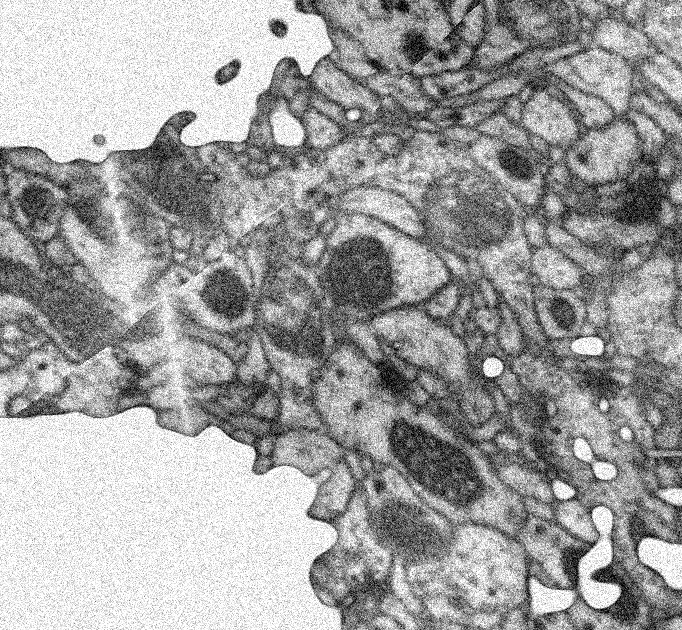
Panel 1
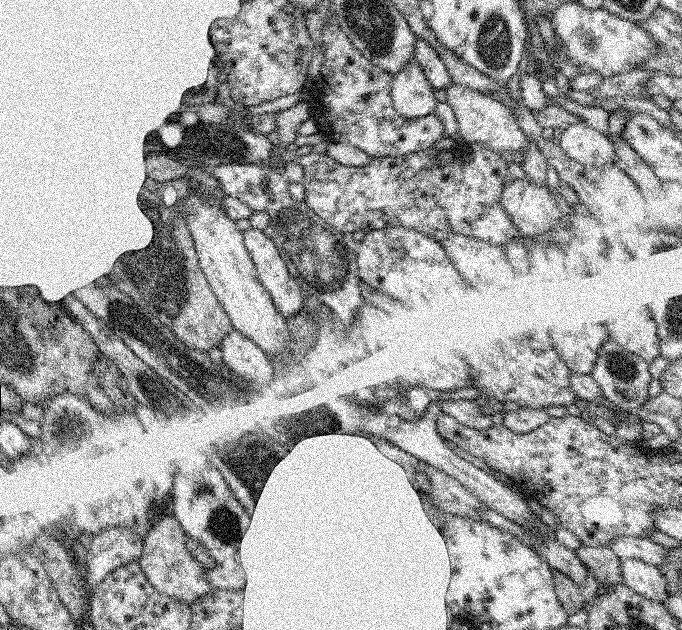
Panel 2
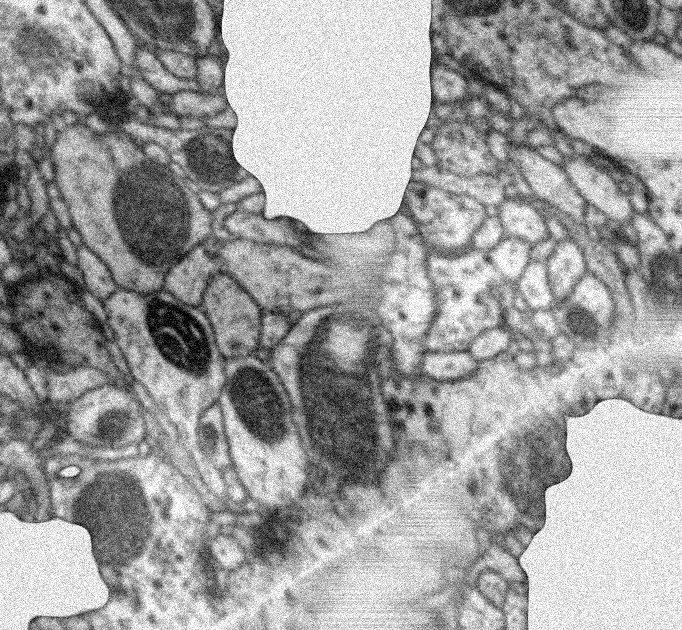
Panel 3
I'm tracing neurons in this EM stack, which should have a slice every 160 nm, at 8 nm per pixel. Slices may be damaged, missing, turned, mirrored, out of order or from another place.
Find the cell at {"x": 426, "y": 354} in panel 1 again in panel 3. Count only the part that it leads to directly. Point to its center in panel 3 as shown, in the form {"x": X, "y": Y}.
{"x": 284, "y": 282}

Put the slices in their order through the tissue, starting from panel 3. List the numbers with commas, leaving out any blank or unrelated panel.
3, 2, 1

